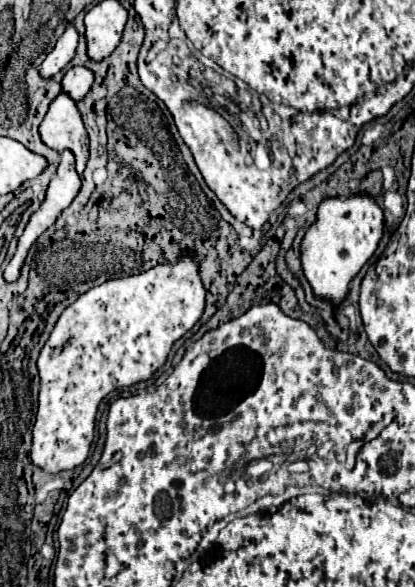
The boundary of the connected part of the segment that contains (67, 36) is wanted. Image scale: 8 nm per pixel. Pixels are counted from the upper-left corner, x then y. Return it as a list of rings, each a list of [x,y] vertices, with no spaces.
[[[68,26],[64,30],[64,34],[60,36],[60,40],[56,42],[56,46],[52,48],[52,52],[40,64],[40,68],[38,68],[40,76],[48,80],[54,74],[58,74],[64,66],[68,66],[68,62],[76,54],[76,46],[78,46],[78,32],[76,32],[74,26]]]

